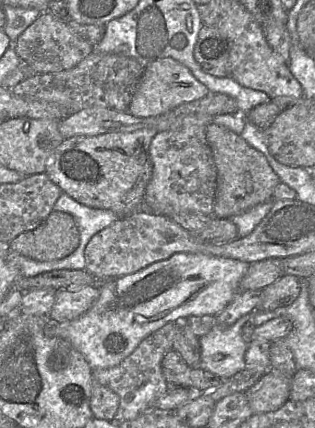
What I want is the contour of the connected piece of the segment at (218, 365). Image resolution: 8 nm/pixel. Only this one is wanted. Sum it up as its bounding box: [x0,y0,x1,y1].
[199,307,260,378]

